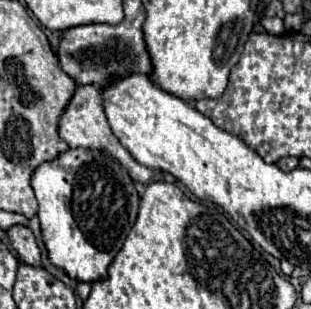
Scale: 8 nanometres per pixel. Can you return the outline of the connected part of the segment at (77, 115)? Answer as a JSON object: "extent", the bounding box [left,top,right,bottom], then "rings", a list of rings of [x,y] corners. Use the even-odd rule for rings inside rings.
{"extent":[59,85,153,183],"rings":[[[77,85],[73,97],[69,99],[61,119],[59,119],[59,137],[67,141],[69,147],[85,147],[85,149],[99,149],[111,157],[115,157],[131,175],[133,181],[141,181],[141,183],[149,183],[153,177],[153,169],[139,165],[129,151],[125,151],[125,147],[121,147],[121,143],[117,143],[117,137],[113,135],[107,119],[105,119],[105,111],[101,111],[101,91],[95,85]]]}

